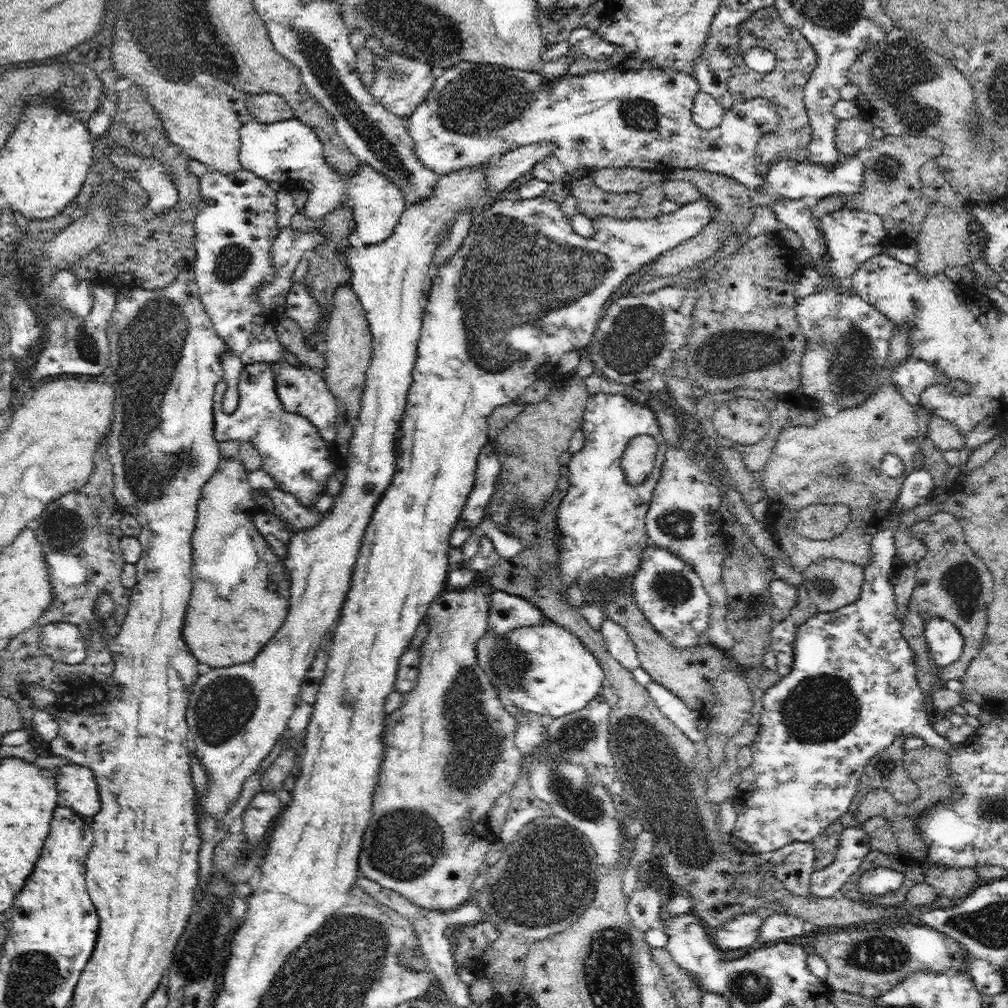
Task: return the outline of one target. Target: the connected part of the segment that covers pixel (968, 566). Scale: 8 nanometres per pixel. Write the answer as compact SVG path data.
M940 511L932 516L928 516L922 522L916 522L912 526L908 526L908 531L919 538L926 546L926 553L920 562L916 562L916 587L911 594L909 608L915 610L921 618L932 618L932 616L940 616L955 624L958 627L962 637L964 637L964 648L962 654L956 662L948 664L948 666L935 666L936 685L943 686L949 679L960 679L964 676L972 659L980 654L984 642L984 630L988 624L987 608L990 606L994 598L994 580L992 573L988 570L985 562L970 548L964 536L964 529L958 519L953 514L946 511Z

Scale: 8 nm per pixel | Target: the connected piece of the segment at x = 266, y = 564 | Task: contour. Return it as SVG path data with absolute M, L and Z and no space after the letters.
M220 458L216 472L202 488L196 526L192 532L191 578L194 592L188 602L182 636L198 662L210 664L212 668L254 660L266 642L284 624L288 614L291 586L289 574L282 559L256 530L253 516L258 510L255 498L252 497L254 489L248 483L248 473L238 458Z

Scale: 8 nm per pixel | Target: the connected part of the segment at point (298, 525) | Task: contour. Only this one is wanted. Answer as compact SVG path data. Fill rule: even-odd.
M276 487L267 490L266 494L272 499L275 508L273 512L278 513L286 523L290 523L292 531L305 531L307 528L315 527L324 516L314 507L304 507L296 495Z

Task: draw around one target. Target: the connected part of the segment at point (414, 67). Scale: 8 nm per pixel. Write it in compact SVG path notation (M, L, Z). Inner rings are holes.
M386 49L385 59L376 56L374 63L376 63L376 80L372 86L368 86L366 89L378 103L384 105L388 111L396 113L400 118L406 115L410 116L415 108L424 102L432 90L432 86L434 86L435 78L432 75L432 66L427 62L410 58L405 54L396 54L391 50L388 54Z

